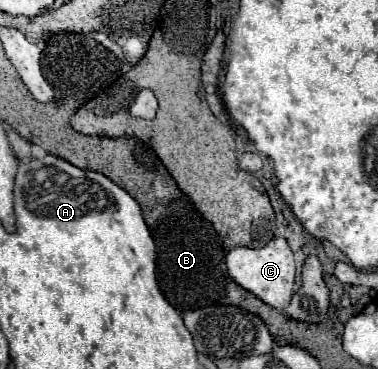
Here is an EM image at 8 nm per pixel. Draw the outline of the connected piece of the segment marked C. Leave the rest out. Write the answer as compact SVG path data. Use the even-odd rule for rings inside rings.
M283 238L271 240L269 244L265 244L259 250L253 248L233 248L227 258L227 272L229 276L243 286L245 290L249 290L251 294L255 294L259 300L263 300L265 304L277 308L277 310L285 310L291 296L293 296L293 282L295 282L295 260L293 260L293 252L287 246L287 242Z

